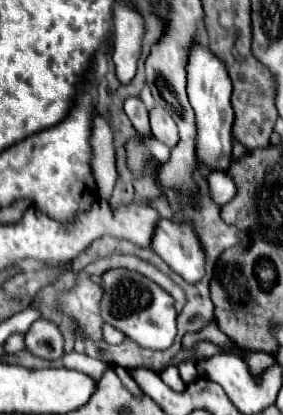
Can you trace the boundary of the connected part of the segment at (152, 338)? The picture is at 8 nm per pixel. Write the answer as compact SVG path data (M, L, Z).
M108 269L102 275L104 295L100 301L100 315L104 323L120 329L126 337L146 349L168 349L176 337L176 309L174 299L148 277L130 269Z

